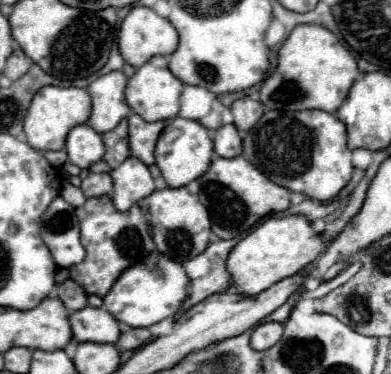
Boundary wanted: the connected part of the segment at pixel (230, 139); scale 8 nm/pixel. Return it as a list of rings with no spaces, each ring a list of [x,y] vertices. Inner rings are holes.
[[[225,124],[215,132],[215,152],[223,158],[235,158],[243,152],[239,130],[233,124]]]

